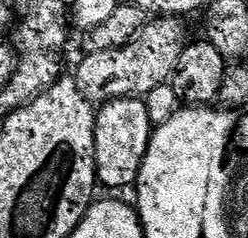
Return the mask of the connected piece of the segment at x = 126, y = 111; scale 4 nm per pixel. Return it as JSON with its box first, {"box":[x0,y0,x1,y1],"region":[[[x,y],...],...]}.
{"box":[94,97,150,189],"region":[[[121,97],[105,102],[97,110],[94,119],[94,165],[98,169],[97,180],[110,189],[133,186],[142,169],[144,155],[150,146],[150,109],[145,100],[137,97]]]}

